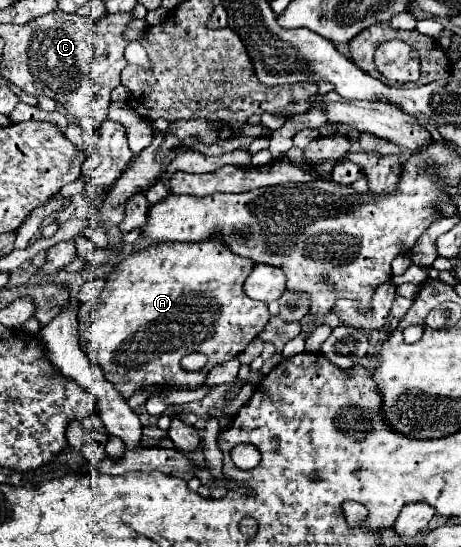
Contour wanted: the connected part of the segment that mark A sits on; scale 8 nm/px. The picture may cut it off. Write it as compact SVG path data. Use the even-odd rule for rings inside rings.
M219 238L201 242L161 242L139 250L115 264L99 298L79 306L83 346L93 364L101 364L105 378L115 384L123 398L129 398L135 390L143 390L151 384L193 390L203 384L213 366L237 358L271 318L267 304L251 300L243 292L243 282L253 266L253 260L229 252ZM191 352L207 356L207 364L197 372L185 372L179 364L181 358Z

